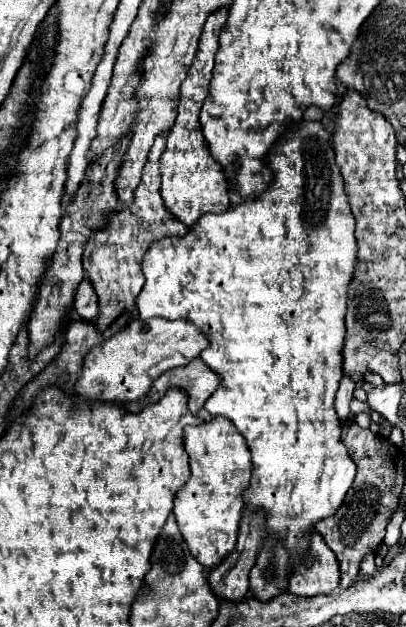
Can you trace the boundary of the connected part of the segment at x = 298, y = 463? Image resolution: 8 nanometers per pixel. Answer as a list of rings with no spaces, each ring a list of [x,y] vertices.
[[[304,119],[300,127],[294,127],[294,131],[286,131],[286,135],[282,135],[282,139],[274,143],[274,149],[266,153],[266,159],[272,171],[272,183],[256,199],[244,199],[240,205],[228,207],[224,213],[206,213],[188,229],[186,235],[162,237],[160,241],[154,241],[148,247],[142,259],[142,271],[144,271],[146,283],[142,293],[136,299],[136,305],[140,311],[140,319],[150,319],[150,317],[164,317],[170,321],[188,319],[208,335],[210,347],[204,349],[200,357],[214,373],[222,377],[222,383],[204,403],[204,409],[212,415],[228,417],[234,423],[234,427],[240,431],[240,435],[246,439],[246,445],[252,453],[252,477],[250,477],[250,485],[244,491],[244,501],[254,509],[258,507],[266,509],[268,531],[274,531],[286,539],[284,545],[290,551],[292,567],[294,567],[298,561],[304,561],[304,565],[310,565],[312,559],[302,555],[302,551],[306,551],[308,547],[310,531],[314,529],[316,521],[330,517],[338,511],[356,475],[356,465],[350,459],[340,439],[340,419],[334,411],[334,395],[342,379],[342,345],[346,335],[344,317],[346,317],[346,301],[348,301],[348,283],[352,279],[354,265],[356,265],[356,239],[354,239],[354,217],[348,205],[348,195],[344,193],[344,181],[334,161],[330,133],[326,131],[324,123]]]

